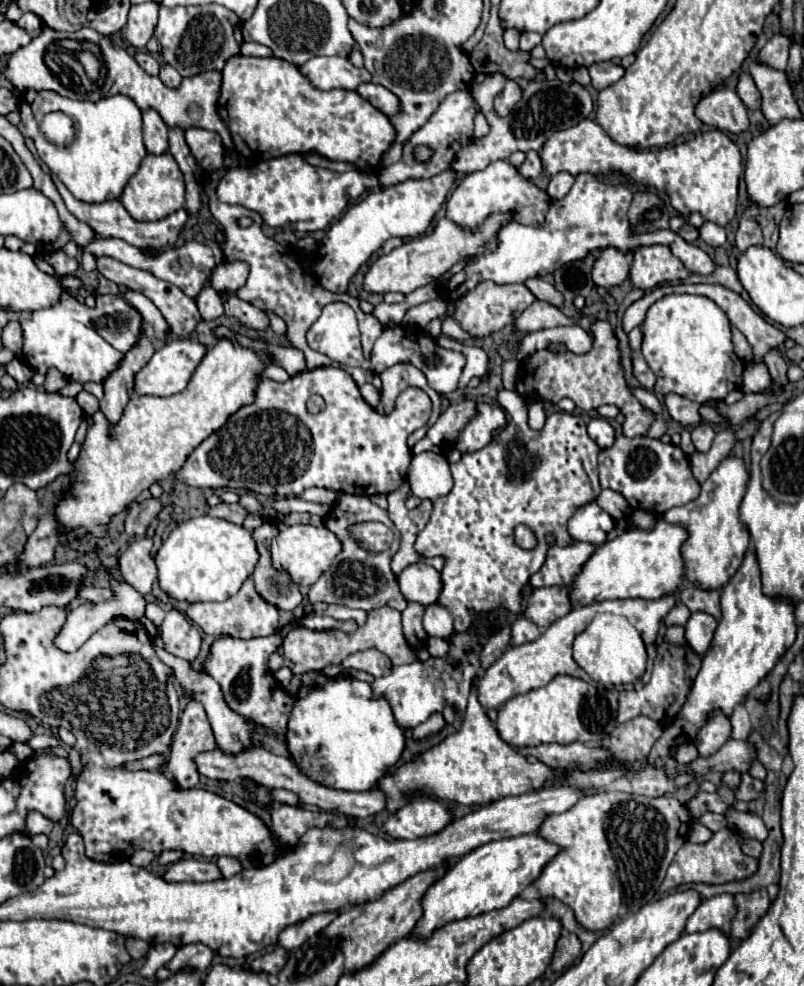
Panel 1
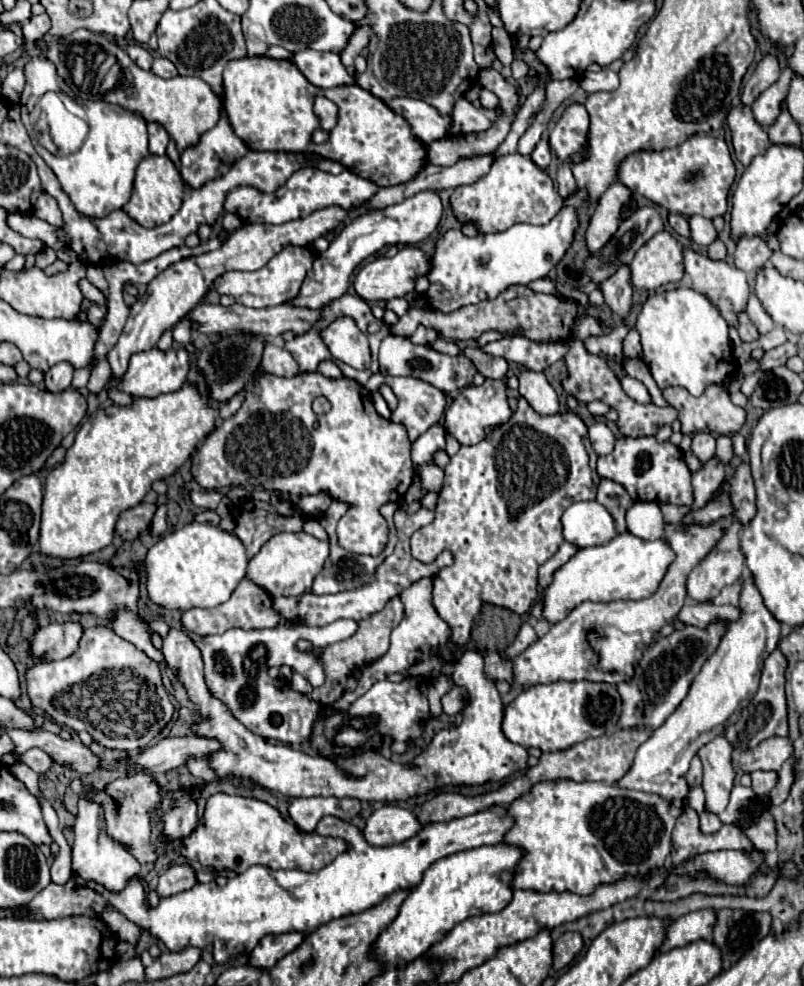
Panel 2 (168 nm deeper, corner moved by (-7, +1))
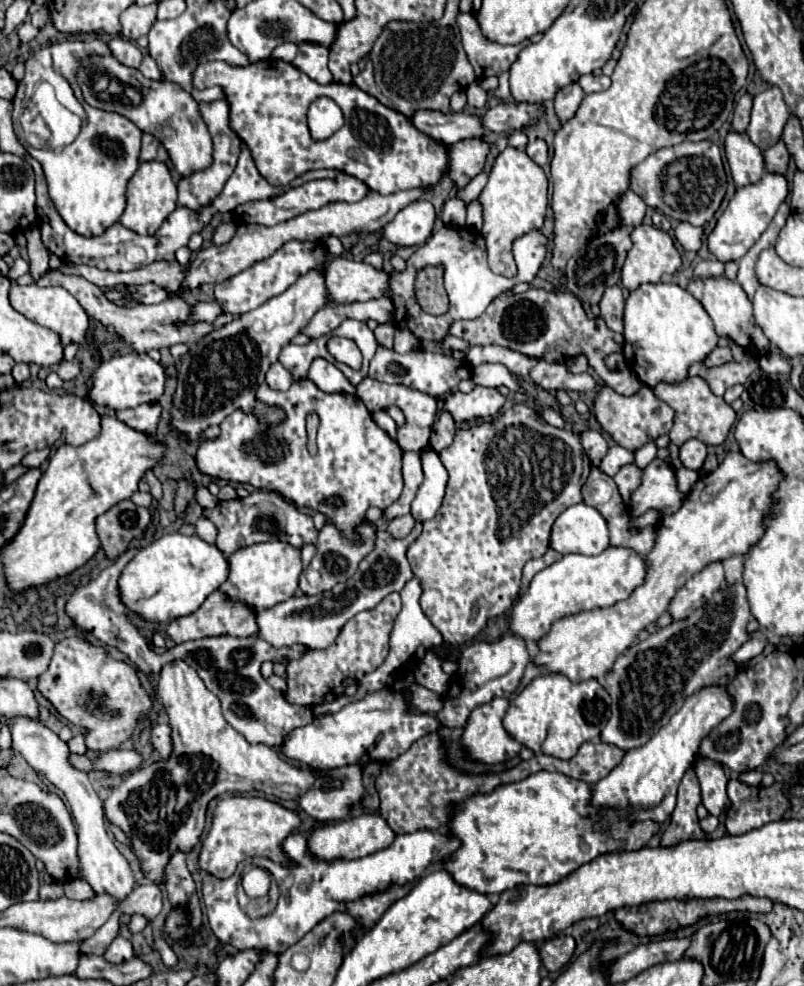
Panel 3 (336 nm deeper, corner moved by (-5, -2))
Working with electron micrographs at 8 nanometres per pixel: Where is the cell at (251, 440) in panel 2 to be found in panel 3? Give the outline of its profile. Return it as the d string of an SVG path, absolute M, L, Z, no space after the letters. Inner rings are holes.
M298 379L288 391L276 391L262 383L258 399L270 407L280 407L286 419L268 425L254 413L234 411L220 423L222 431L216 439L200 441L196 451L200 473L276 491L298 507L322 511L346 539L358 537L356 527L364 521L368 507L384 509L400 497L402 449L374 423L370 411L356 395L324 393L310 379ZM310 411L320 415L316 455L310 455L306 449L306 415ZM330 497L340 497L340 503L330 503Z

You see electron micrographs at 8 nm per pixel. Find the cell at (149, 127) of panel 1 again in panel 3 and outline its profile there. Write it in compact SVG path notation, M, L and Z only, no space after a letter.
M142 135L142 155L140 161L154 161L160 141L154 135Z

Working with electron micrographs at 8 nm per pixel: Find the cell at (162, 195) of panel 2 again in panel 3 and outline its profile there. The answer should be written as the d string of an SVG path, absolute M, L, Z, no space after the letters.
M160 161L140 163L134 179L128 181L128 205L120 217L120 223L138 235L154 235L164 219L176 209L176 183L170 175L170 169Z

